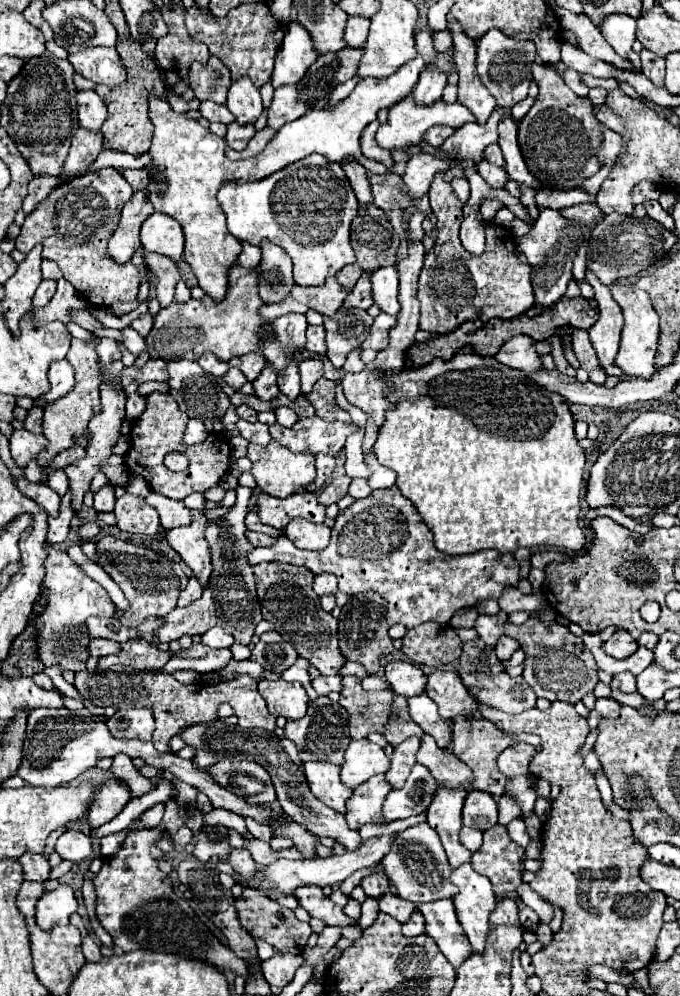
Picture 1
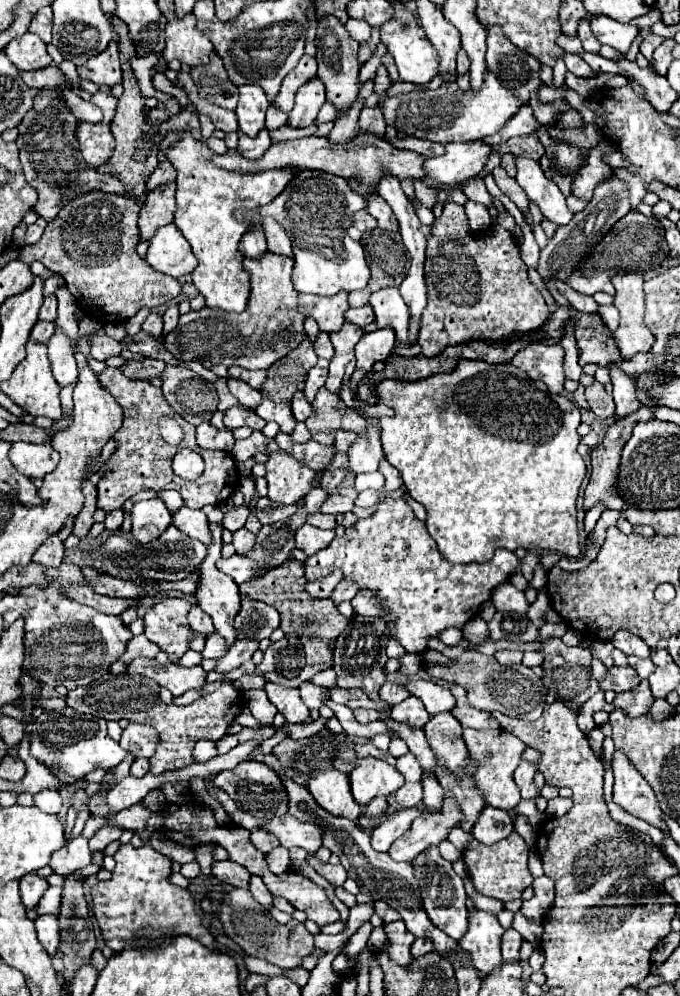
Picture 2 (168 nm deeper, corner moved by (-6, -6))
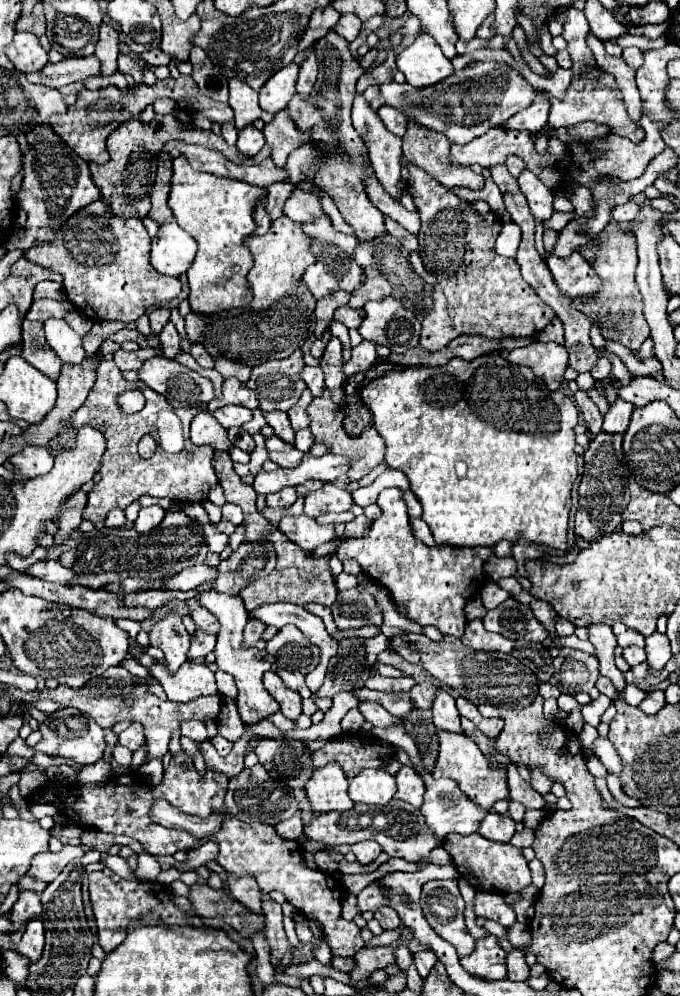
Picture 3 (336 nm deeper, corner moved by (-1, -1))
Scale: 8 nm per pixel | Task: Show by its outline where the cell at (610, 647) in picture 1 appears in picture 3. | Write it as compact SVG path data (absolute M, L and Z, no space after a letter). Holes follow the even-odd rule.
M616 623L612 629L614 629L614 635L616 635L620 647L630 647L630 645L644 647L644 637L642 637L640 633L632 631L630 627L626 627L626 625L622 625L622 623Z

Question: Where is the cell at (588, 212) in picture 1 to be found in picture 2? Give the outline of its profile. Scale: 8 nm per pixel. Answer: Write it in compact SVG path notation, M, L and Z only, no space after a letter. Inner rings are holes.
M515 156L515 166L517 166L515 178L519 186L525 190L529 200L533 200L541 208L543 216L555 224L569 224L573 212L567 208L565 196L561 194L553 178L549 178L543 172L539 162L531 158Z

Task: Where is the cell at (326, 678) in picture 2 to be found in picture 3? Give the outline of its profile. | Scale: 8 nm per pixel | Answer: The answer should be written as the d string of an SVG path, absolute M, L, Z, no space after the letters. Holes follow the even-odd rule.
M280 669L278 675L280 675L280 679L282 679L288 687L292 687L294 691L298 691L298 687L304 683L304 675L300 675L300 673L290 673L290 671Z

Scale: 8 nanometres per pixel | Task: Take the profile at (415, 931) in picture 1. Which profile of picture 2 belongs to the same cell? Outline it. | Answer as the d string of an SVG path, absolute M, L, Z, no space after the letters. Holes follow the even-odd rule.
M415 938L413 948L411 948L411 954L413 956L421 956L421 954L427 954L427 952L433 952L433 950L435 950L433 942L429 942L427 938Z

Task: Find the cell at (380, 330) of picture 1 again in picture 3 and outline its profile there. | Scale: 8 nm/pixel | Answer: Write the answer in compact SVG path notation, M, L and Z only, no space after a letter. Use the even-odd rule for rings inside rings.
M362 341L358 347L352 347L352 357L344 365L346 375L354 375L360 371L368 371L372 365L376 365L378 353L376 353L376 343L372 341Z

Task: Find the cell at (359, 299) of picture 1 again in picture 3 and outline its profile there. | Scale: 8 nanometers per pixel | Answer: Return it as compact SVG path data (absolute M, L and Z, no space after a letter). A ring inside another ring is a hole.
M340 307L340 309L336 309L334 319L344 323L348 329L354 329L354 327L358 327L362 323L364 311L362 309L352 309L352 307Z

